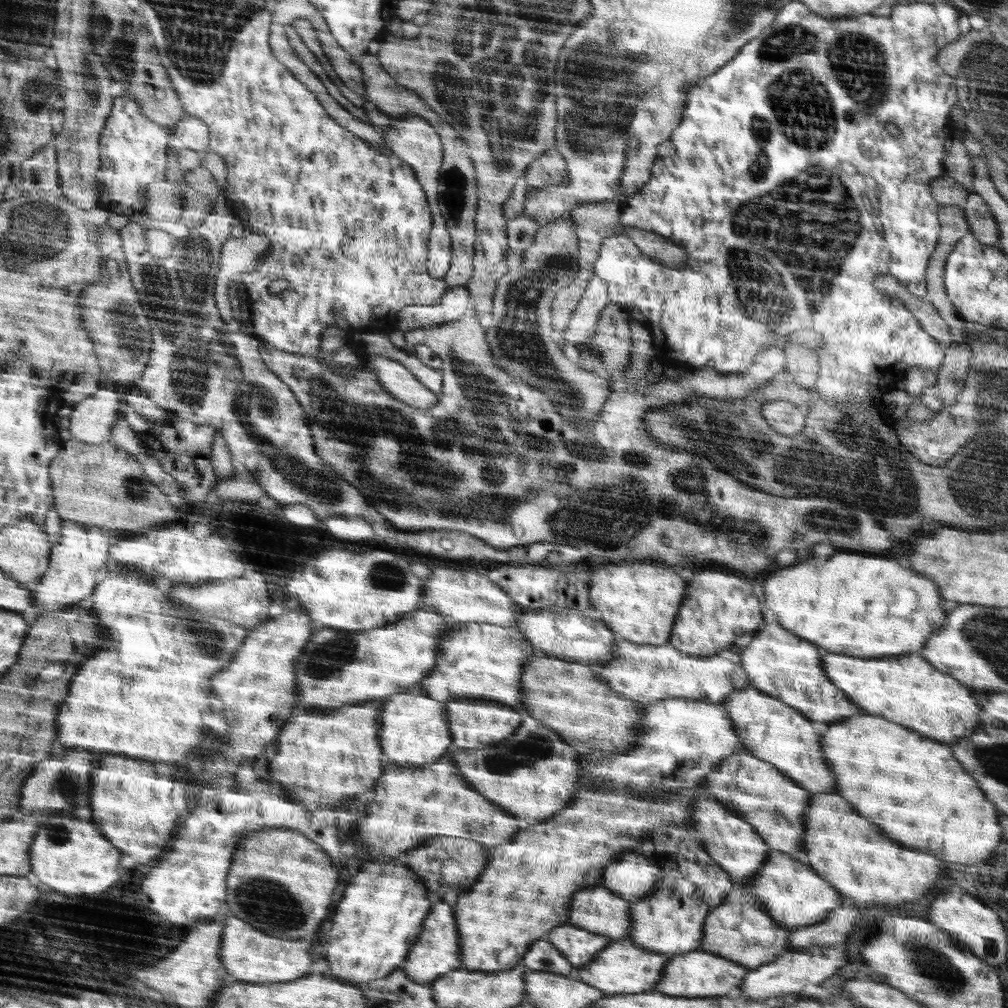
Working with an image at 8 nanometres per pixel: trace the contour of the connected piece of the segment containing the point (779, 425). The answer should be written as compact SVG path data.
M771 400L761 406L761 413L774 431L794 436L804 430L808 410L802 405L793 405L791 402Z

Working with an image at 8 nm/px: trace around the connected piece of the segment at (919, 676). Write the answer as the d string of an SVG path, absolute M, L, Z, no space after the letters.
M826 654L822 666L830 682L862 712L909 727L926 738L949 744L975 733L980 725L978 712L981 706L973 698L976 690L938 670L919 654L890 660Z

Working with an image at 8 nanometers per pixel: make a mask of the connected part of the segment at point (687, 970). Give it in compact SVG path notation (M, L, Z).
M705 950L689 951L670 956L661 981L656 985L656 990L662 994L686 998L732 995L738 990L749 969L738 962L732 962L728 958L722 958Z

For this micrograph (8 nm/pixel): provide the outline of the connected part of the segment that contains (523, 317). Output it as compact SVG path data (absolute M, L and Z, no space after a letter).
M565 214L557 220L541 226L534 244L524 254L524 262L518 268L510 270L510 274L506 274L506 278L502 278L502 286L498 286L498 294L494 294L493 297L492 316L494 319L485 333L489 349L494 354L494 362L498 362L498 366L502 366L508 374L514 374L514 376L522 378L524 382L528 382L530 386L542 390L550 398L550 402L554 402L554 406L558 406L558 412L562 414L562 418L574 420L574 422L568 422L572 426L586 424L586 422L591 422L595 416L599 416L604 409L605 400L609 396L611 382L617 379L617 377L602 378L592 371L579 367L576 361L570 359L562 350L562 344L557 341L553 331L552 300L558 290L570 286L572 274L579 272L580 250L578 248L580 248L580 240L577 238L573 220L569 218L569 215L566 217Z

